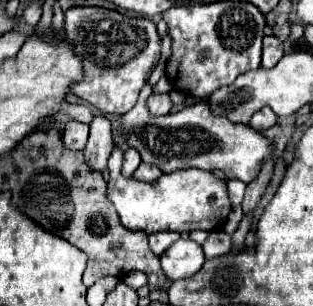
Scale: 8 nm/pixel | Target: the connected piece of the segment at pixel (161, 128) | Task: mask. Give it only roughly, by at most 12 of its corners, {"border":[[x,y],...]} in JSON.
{"border":[[140,93],[120,131],[164,173],[222,169],[250,183],[274,145],[202,103],[150,115]]}

